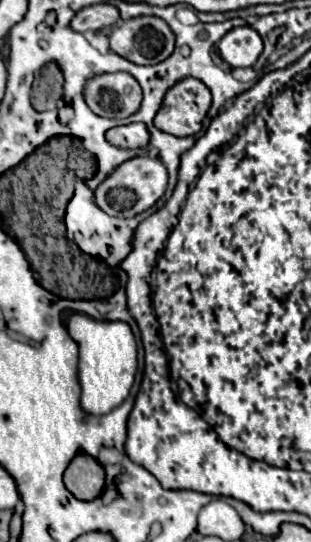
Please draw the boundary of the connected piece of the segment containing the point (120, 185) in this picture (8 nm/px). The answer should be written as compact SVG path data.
M134 157L118 165L94 191L94 203L112 217L134 217L152 207L166 191L168 173L160 159Z

